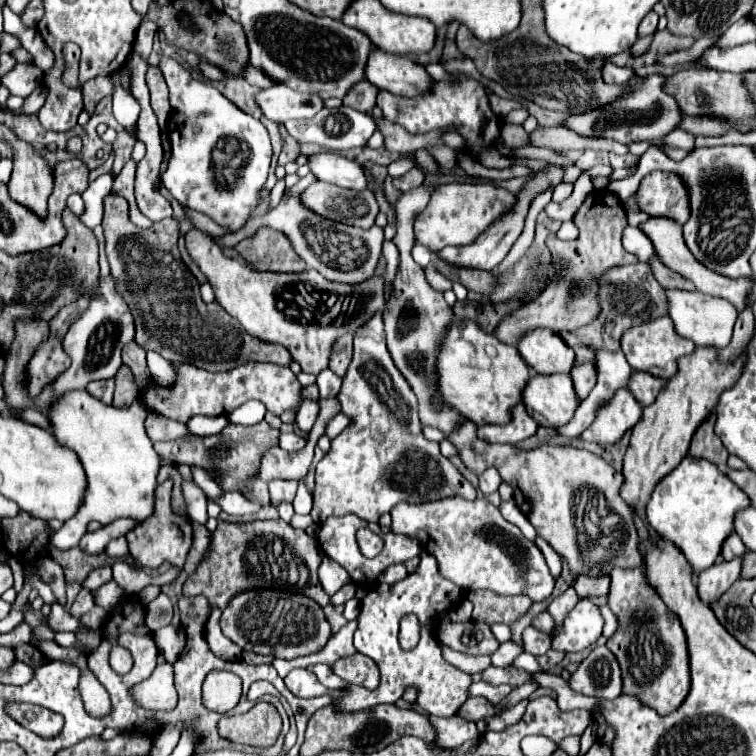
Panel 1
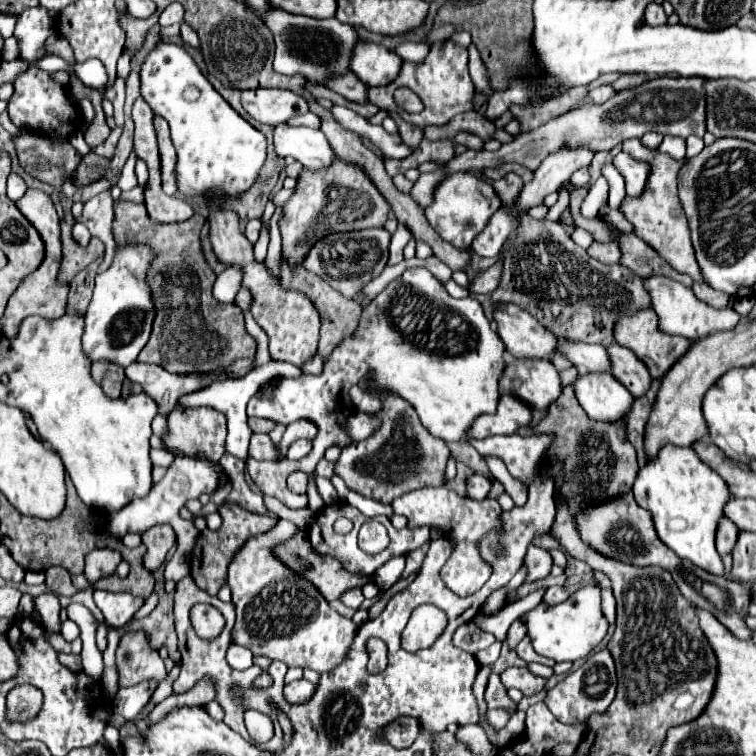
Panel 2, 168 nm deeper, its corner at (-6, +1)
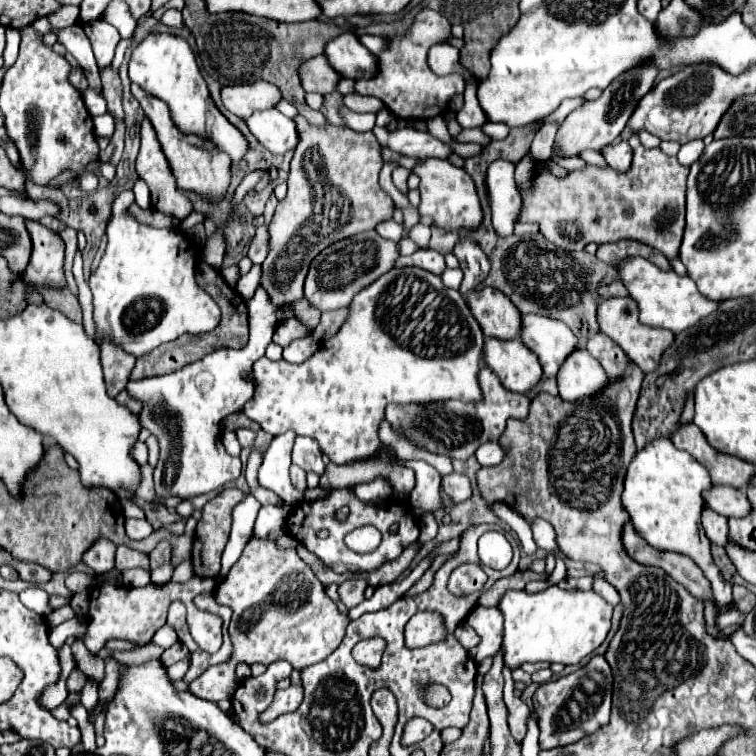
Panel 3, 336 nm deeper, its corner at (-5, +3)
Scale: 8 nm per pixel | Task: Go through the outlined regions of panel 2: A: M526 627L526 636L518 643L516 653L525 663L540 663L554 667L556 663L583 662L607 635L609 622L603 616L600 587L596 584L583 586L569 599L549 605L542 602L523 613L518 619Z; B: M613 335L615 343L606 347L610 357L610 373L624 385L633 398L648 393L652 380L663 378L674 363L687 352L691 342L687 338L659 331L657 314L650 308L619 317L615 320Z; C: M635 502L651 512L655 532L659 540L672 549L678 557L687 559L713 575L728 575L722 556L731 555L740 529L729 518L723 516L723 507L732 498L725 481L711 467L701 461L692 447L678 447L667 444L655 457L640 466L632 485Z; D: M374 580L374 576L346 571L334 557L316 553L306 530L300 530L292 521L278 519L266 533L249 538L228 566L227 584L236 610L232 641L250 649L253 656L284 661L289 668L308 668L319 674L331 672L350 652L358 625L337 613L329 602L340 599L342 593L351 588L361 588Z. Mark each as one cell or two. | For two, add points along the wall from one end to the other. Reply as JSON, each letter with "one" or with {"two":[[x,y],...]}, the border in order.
{"A":{"two":[[525,636],[536,652],[556,662]]},"B":{"two":[[615,342],[626,346],[646,366],[652,379]]},"C":{"two":[[722,515],[717,521],[714,537],[716,551],[721,556]]},"D":{"two":[[299,529],[275,548],[275,555],[296,573],[306,578],[328,602]]}}

